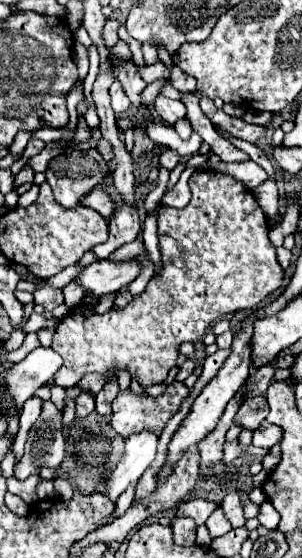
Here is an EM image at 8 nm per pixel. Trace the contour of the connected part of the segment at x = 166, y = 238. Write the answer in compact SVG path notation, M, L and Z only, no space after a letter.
M206 170L190 176L192 200L186 208L158 208L158 238L164 268L154 276L148 288L136 296L126 308L112 308L104 316L96 314L90 306L76 306L60 320L54 332L52 348L62 356L64 364L54 374L54 384L76 386L90 372L108 372L110 368L128 366L132 376L138 376L140 386L162 384L170 368L176 366L178 348L182 342L200 340L208 328L220 318L236 310L248 310L260 304L266 296L282 286L284 270L276 260L276 248L268 238L268 218L260 210L254 194L230 174Z

